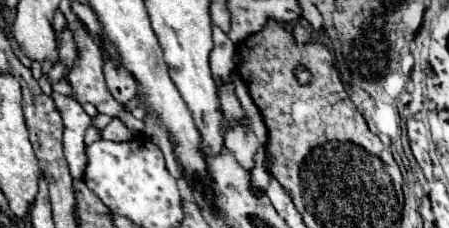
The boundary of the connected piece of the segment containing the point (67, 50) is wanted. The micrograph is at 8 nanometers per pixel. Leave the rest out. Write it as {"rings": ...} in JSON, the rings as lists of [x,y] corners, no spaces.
{"rings":[[[65,29],[61,33],[61,47],[59,47],[59,59],[65,63],[67,69],[73,67],[73,61],[75,61],[75,43],[71,39],[71,33],[69,29]]]}

